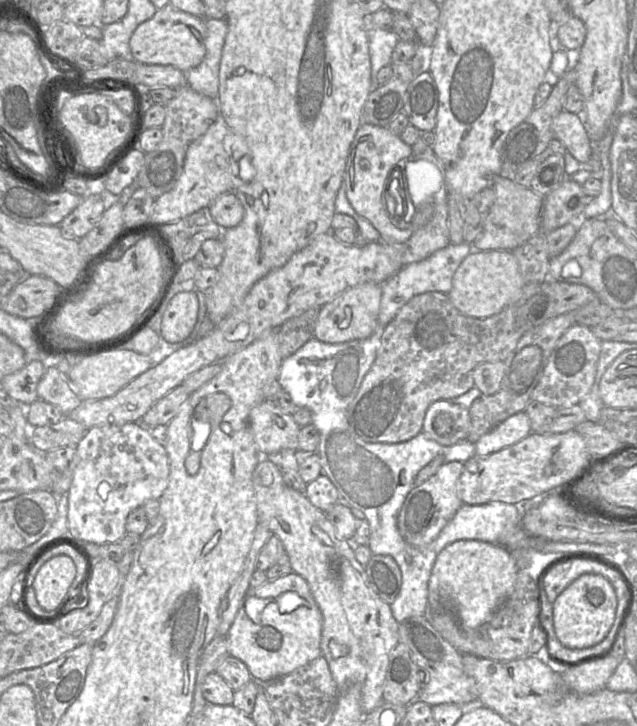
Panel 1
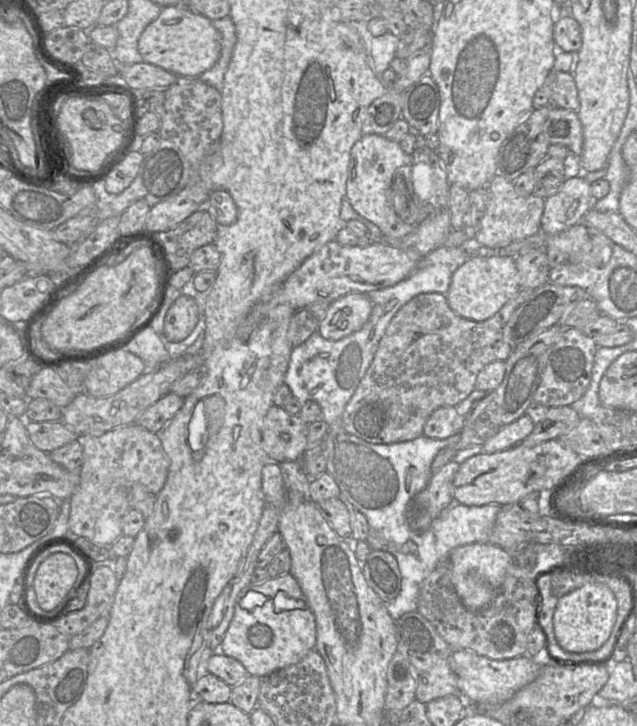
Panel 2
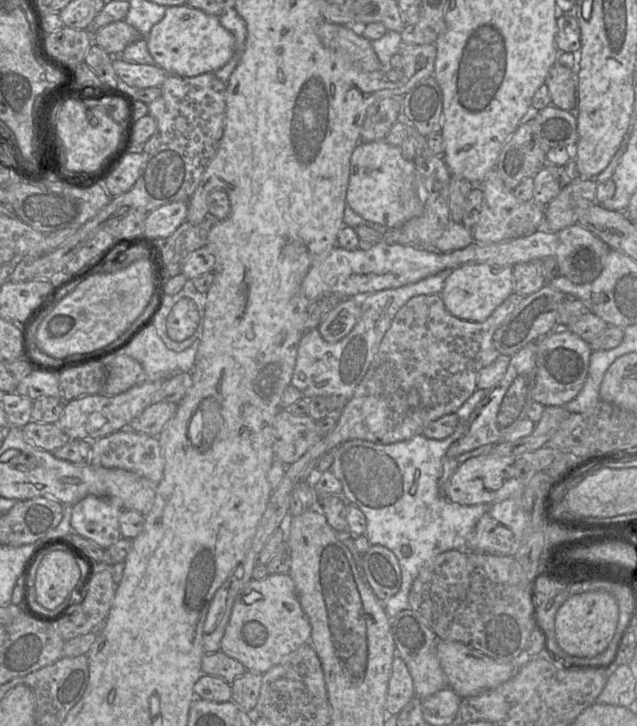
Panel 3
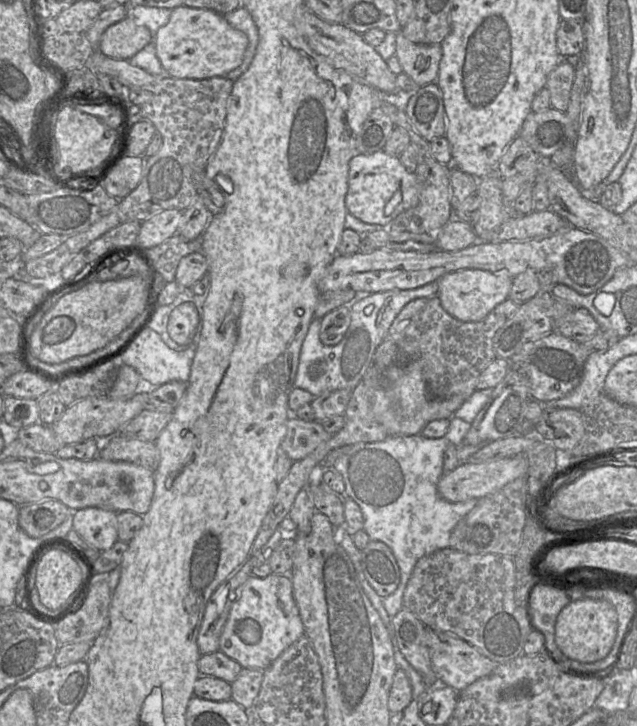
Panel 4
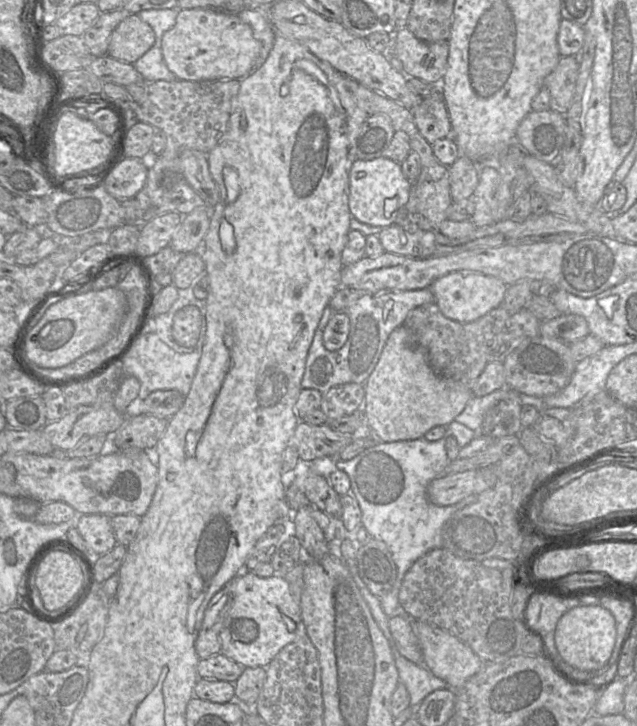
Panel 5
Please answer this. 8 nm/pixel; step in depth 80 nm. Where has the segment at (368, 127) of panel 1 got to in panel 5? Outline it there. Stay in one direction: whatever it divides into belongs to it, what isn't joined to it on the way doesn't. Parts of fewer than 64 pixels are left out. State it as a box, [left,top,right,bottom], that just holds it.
[349,156,412,227]

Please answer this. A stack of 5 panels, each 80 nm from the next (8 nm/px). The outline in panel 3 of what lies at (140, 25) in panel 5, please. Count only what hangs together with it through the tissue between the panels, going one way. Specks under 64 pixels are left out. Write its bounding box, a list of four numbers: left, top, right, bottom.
[93,20,140,57]

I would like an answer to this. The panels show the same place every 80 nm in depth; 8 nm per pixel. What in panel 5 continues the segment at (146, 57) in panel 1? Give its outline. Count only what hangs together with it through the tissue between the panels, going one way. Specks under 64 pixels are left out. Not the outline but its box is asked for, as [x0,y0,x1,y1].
[161,8,261,80]

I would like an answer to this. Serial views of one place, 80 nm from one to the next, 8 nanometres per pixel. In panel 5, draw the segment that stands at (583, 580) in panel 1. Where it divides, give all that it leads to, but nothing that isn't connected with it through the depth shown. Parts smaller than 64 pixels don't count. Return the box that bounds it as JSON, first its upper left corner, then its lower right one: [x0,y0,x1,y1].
[555,605,616,671]

